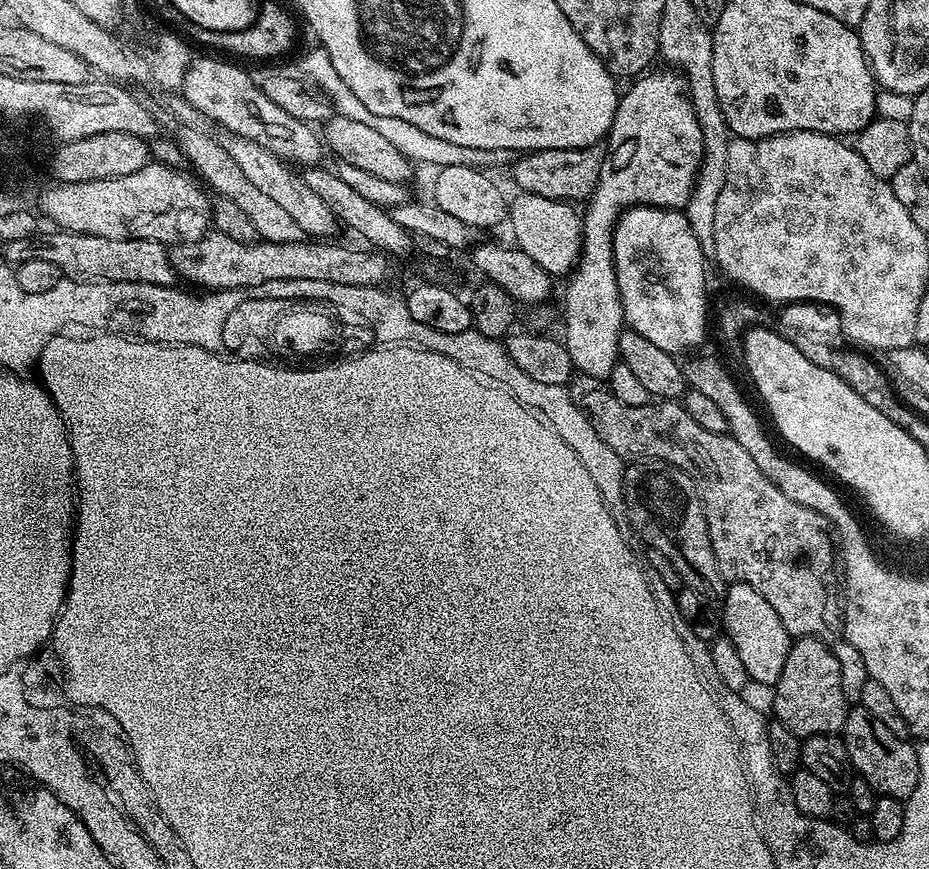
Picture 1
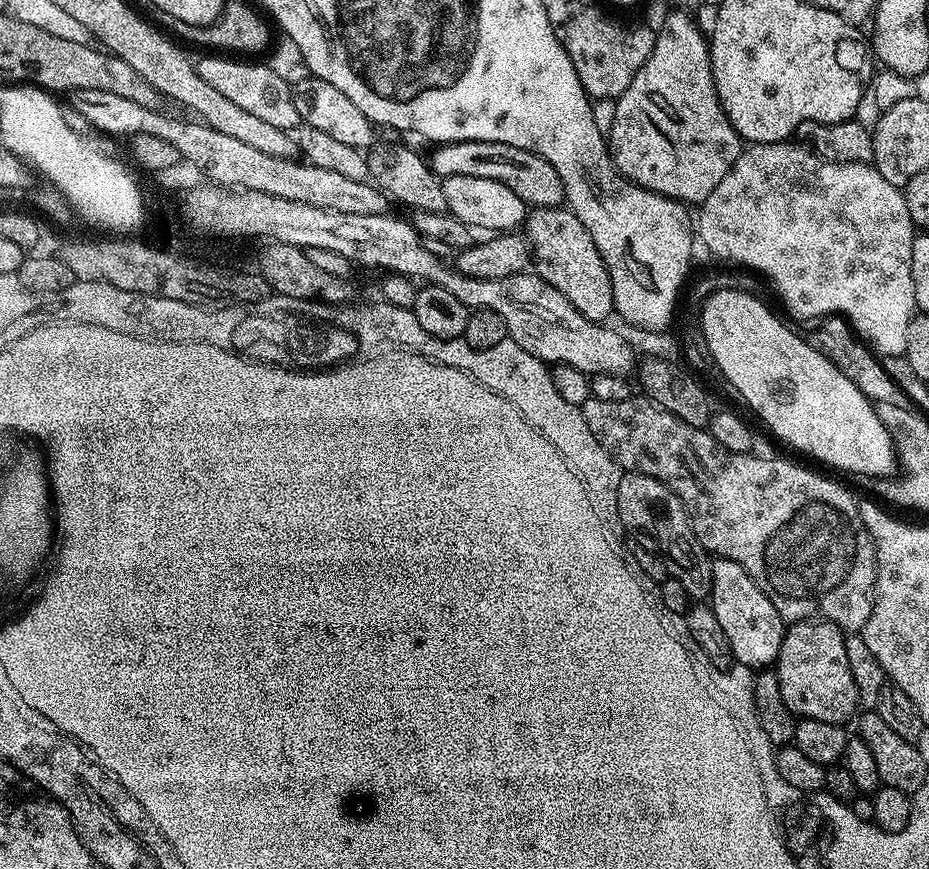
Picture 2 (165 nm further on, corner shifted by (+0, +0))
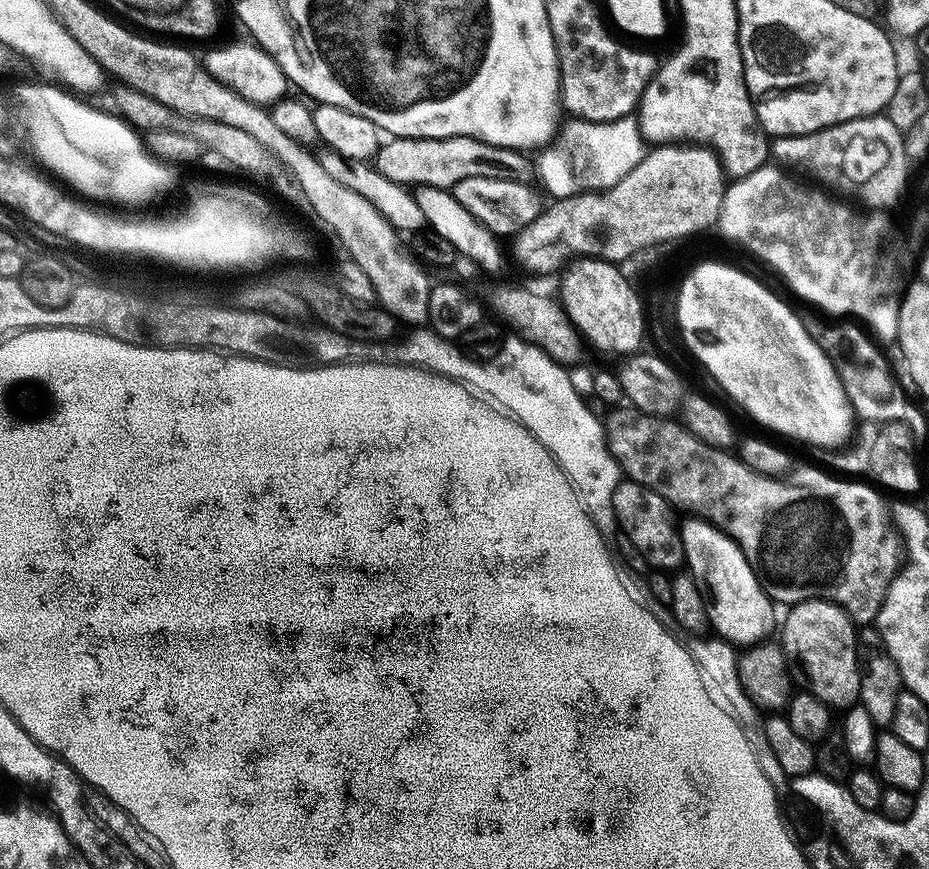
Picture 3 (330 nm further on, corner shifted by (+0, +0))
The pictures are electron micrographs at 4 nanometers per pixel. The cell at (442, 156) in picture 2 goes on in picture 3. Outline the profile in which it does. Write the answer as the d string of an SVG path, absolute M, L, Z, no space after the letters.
M398 136L381 143L374 157L374 166L390 182L420 188L443 188L451 190L462 178L502 178L503 180L527 181L533 175L533 165L523 151L503 148L475 140L469 136L450 138L410 138Z

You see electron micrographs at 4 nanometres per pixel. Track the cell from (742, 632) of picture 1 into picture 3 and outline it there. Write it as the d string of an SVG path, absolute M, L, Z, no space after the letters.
M688 519L692 520L686 521L685 524L683 521L679 525L684 564L687 571L696 580L700 593L704 595L704 605L708 611L708 623L711 631L716 631L713 633L719 639L727 640L733 646L747 646L767 641L771 637L768 635L771 632L773 635L774 629L777 627L778 612L776 616L775 610L777 611L777 609L774 607L774 601L764 593L764 588L760 585L760 580L756 576L755 570L750 566L746 554L742 554L736 541L731 540L721 528L716 528L709 520Z

